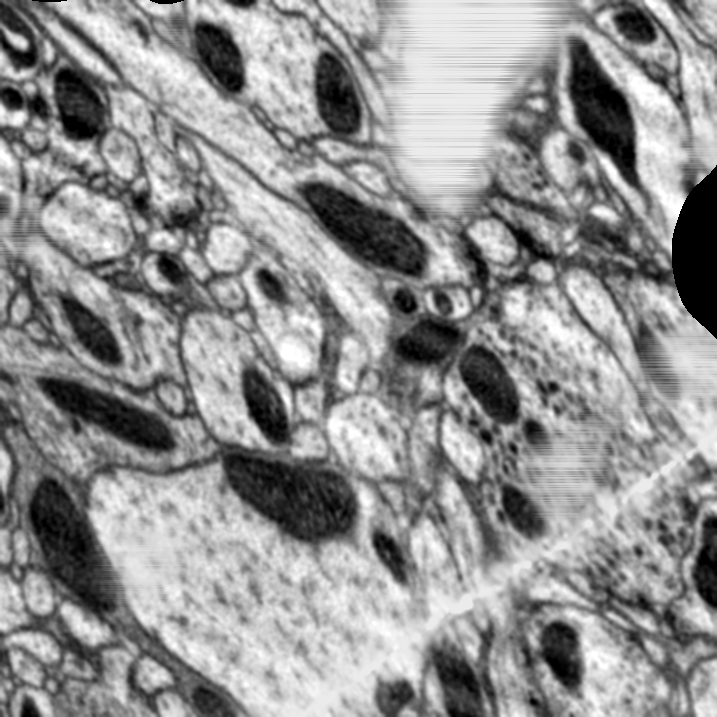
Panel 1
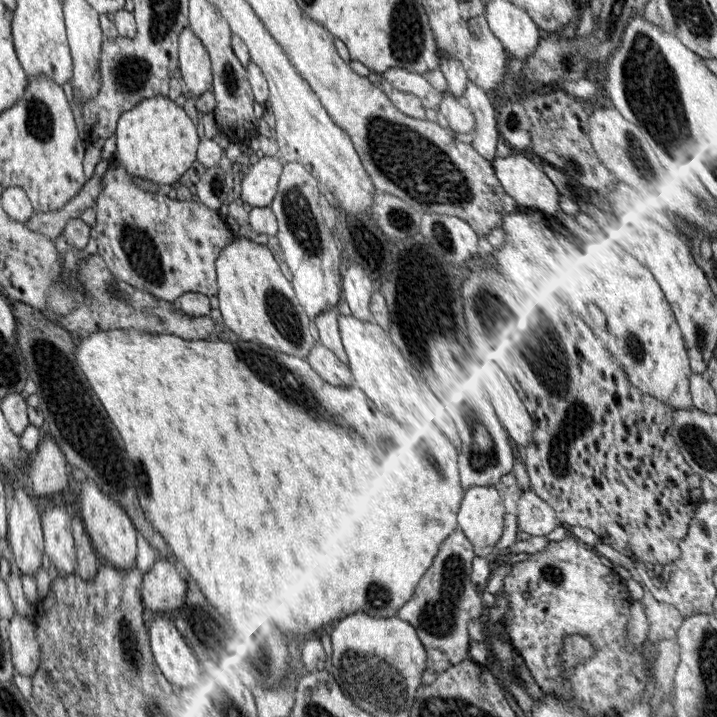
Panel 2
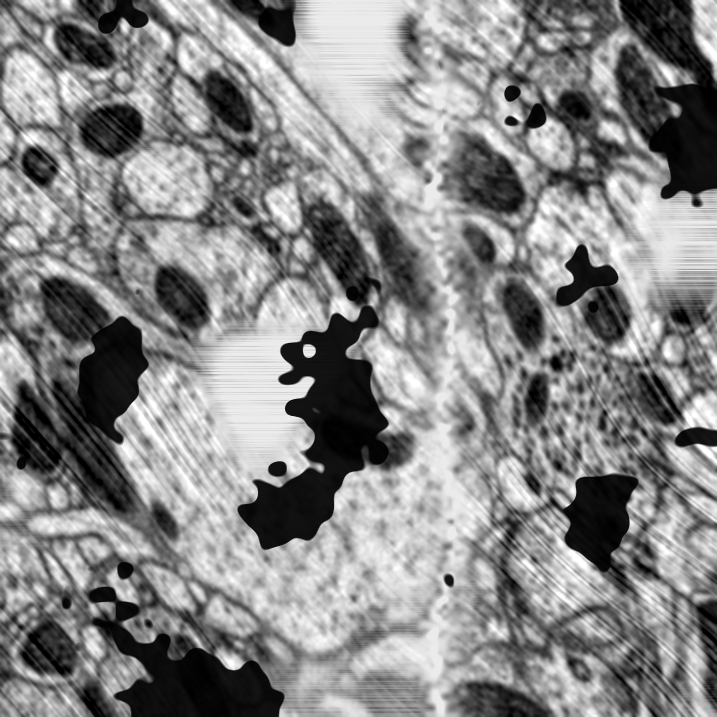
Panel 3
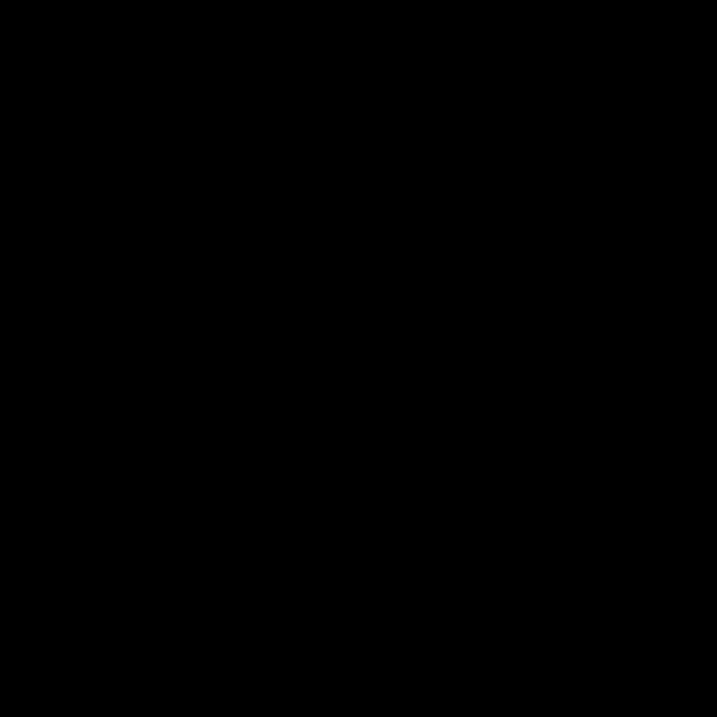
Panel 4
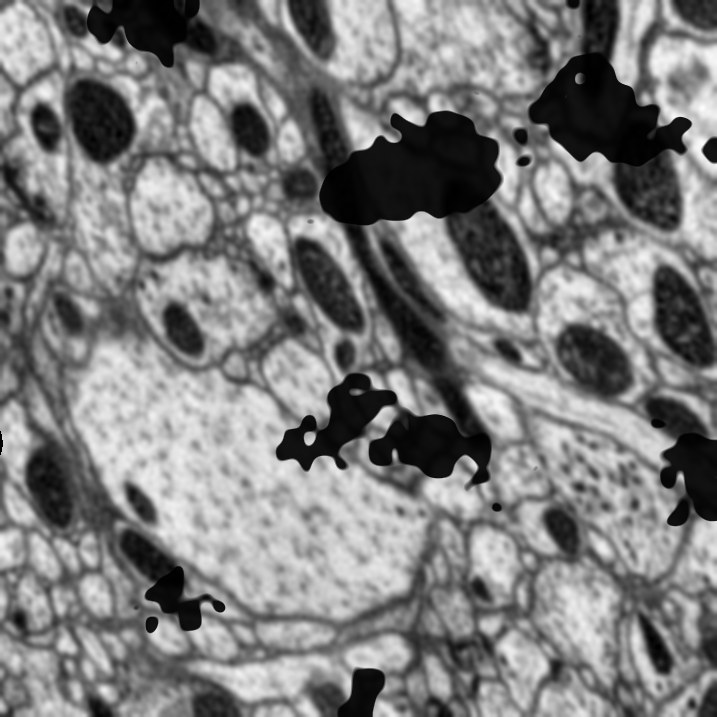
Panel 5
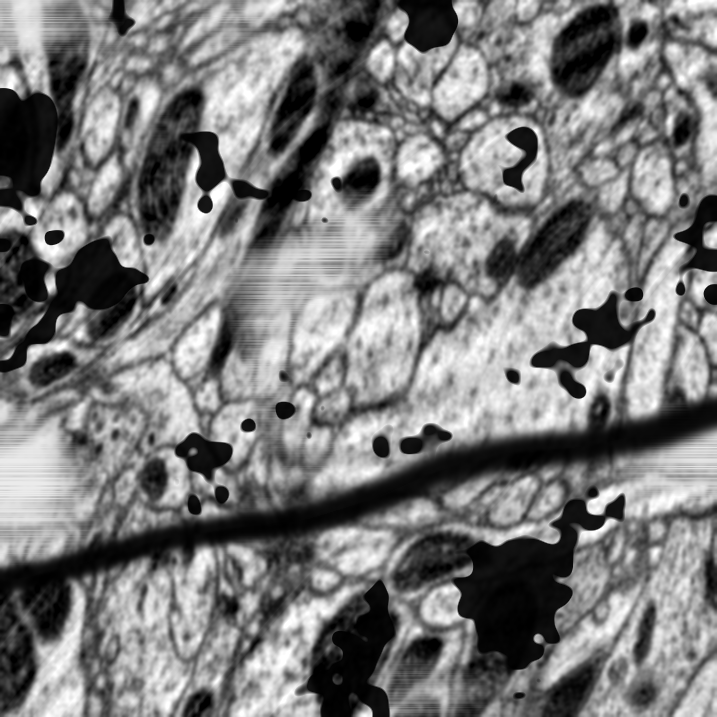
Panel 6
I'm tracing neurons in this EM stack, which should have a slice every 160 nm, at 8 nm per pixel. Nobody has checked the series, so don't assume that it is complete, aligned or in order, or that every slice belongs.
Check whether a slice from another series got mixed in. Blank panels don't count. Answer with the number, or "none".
none

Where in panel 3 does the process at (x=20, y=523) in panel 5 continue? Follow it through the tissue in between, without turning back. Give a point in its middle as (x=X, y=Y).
(x=19, y=486)

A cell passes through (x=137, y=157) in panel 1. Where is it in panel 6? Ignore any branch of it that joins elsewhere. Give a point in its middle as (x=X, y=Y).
(x=463, y=86)

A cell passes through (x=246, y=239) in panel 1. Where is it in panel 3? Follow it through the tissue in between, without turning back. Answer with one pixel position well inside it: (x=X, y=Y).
(x=284, y=204)

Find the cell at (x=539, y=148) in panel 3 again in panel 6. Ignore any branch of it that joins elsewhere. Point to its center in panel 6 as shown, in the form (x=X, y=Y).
(x=98, y=128)

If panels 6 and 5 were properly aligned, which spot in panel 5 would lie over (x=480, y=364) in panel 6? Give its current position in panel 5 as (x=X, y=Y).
(x=215, y=405)

